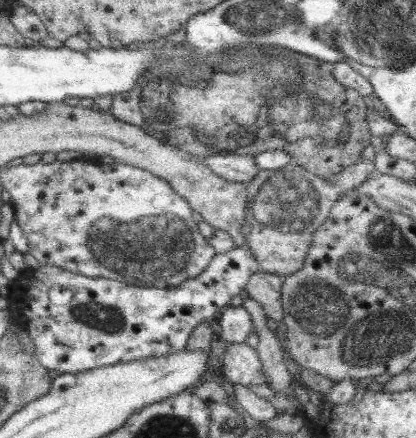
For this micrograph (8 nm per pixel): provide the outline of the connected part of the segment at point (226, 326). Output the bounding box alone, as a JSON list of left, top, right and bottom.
[218,305,255,343]

